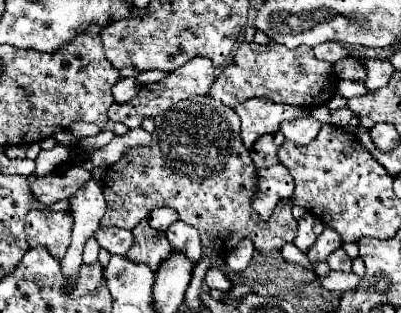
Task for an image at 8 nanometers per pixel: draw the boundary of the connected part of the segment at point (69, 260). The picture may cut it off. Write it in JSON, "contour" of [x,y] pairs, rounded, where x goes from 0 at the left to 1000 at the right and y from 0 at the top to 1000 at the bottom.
{"contour":[[[234,569],[212,585],[172,645],[185,719],[177,783],[162,821],[152,827],[152,847],[167,885],[187,885],[202,847],[202,808],[207,808],[217,764],[247,732],[247,706],[262,687],[267,649],[262,649],[254,594]]]}

